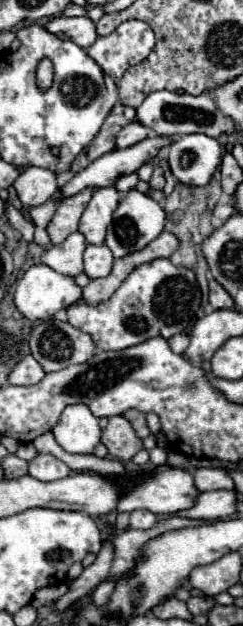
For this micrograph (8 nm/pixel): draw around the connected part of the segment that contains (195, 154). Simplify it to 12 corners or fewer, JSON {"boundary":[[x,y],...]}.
{"boundary":[[181,135],[169,145],[171,173],[207,185],[221,157],[217,139]]}

